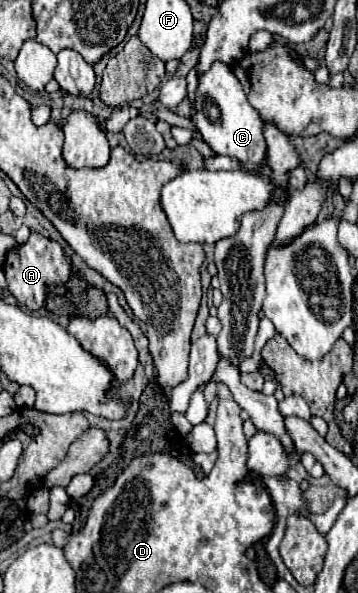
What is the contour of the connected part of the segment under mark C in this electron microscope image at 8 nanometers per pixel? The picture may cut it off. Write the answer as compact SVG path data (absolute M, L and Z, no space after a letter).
M212 65L204 77L200 77L196 89L196 129L202 139L210 145L216 155L228 155L236 159L244 171L262 173L262 165L266 163L266 139L264 139L264 123L260 113L248 103L246 93L238 79L232 75L228 65Z

